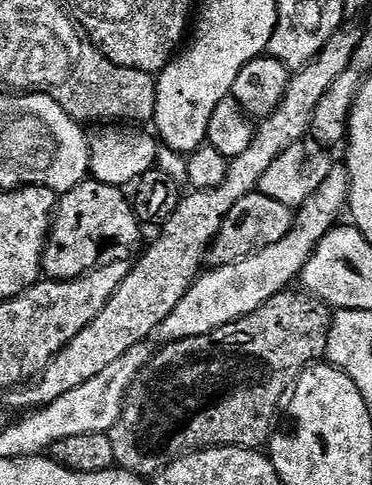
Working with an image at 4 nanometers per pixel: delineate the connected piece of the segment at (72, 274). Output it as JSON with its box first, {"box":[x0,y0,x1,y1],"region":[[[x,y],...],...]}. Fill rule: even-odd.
{"box":[41,180,143,282],"region":[[[96,180],[80,182],[60,195],[41,261],[44,277],[54,282],[82,278],[97,269],[102,261],[101,253],[108,248],[109,242],[117,246],[139,245],[141,229],[143,226],[133,210],[130,195],[122,187]]]}

